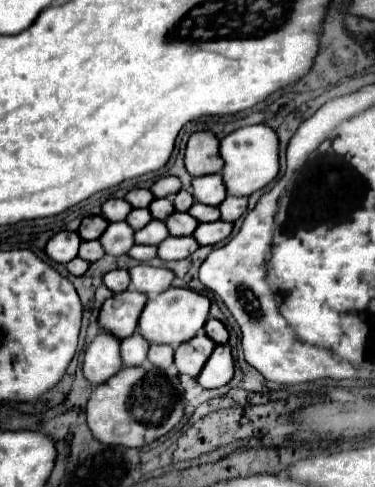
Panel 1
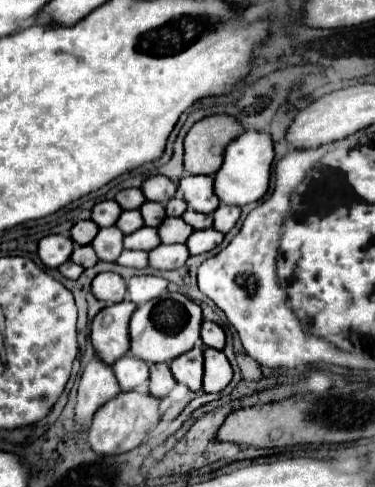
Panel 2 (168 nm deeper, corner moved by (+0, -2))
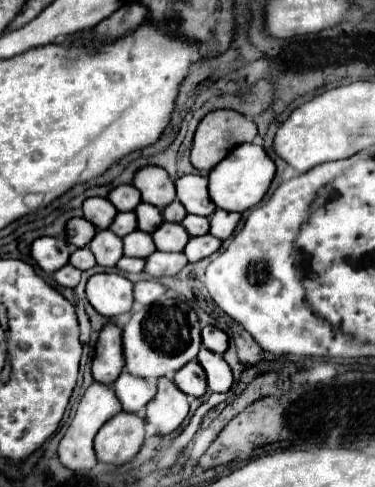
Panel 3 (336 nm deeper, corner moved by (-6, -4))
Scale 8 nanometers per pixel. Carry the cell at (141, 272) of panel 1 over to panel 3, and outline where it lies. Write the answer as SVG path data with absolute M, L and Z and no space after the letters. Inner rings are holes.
M149 279L149 281L139 281L135 283L135 301L143 303L143 305L151 305L155 303L159 297L165 295L167 287L163 283L159 283L157 279Z

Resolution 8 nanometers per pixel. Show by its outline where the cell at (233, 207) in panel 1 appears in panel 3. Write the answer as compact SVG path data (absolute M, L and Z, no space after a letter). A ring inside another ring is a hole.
M217 209L217 211L209 217L209 221L211 221L209 233L215 235L215 237L219 237L219 239L227 239L227 237L231 237L231 233L235 231L239 219L241 219L239 213L231 213L231 211Z

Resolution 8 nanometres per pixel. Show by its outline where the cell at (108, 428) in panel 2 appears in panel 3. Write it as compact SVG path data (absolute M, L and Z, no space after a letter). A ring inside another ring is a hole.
M121 411L111 417L95 437L95 453L101 463L125 463L137 455L145 439L145 417Z

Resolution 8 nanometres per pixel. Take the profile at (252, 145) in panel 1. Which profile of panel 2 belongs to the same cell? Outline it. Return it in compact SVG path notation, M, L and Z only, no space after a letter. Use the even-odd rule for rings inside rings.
M245 131L241 137L237 137L229 147L225 149L225 159L221 169L215 173L215 195L225 205L237 205L243 207L247 203L259 201L267 189L269 189L269 177L271 177L271 161L273 161L273 141L269 133L257 133L257 131Z

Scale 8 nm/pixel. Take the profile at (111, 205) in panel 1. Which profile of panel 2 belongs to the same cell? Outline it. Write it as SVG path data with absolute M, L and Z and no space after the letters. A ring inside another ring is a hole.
M101 201L91 209L91 221L95 221L99 227L109 227L115 225L121 211L123 209L117 205L117 201Z

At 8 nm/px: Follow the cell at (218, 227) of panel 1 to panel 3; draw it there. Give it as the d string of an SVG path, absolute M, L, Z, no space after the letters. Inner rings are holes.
M207 233L207 235L201 235L201 237L191 237L183 253L187 255L187 259L191 263L195 263L195 261L201 261L201 259L213 255L215 251L219 251L219 247L221 247L221 239Z

